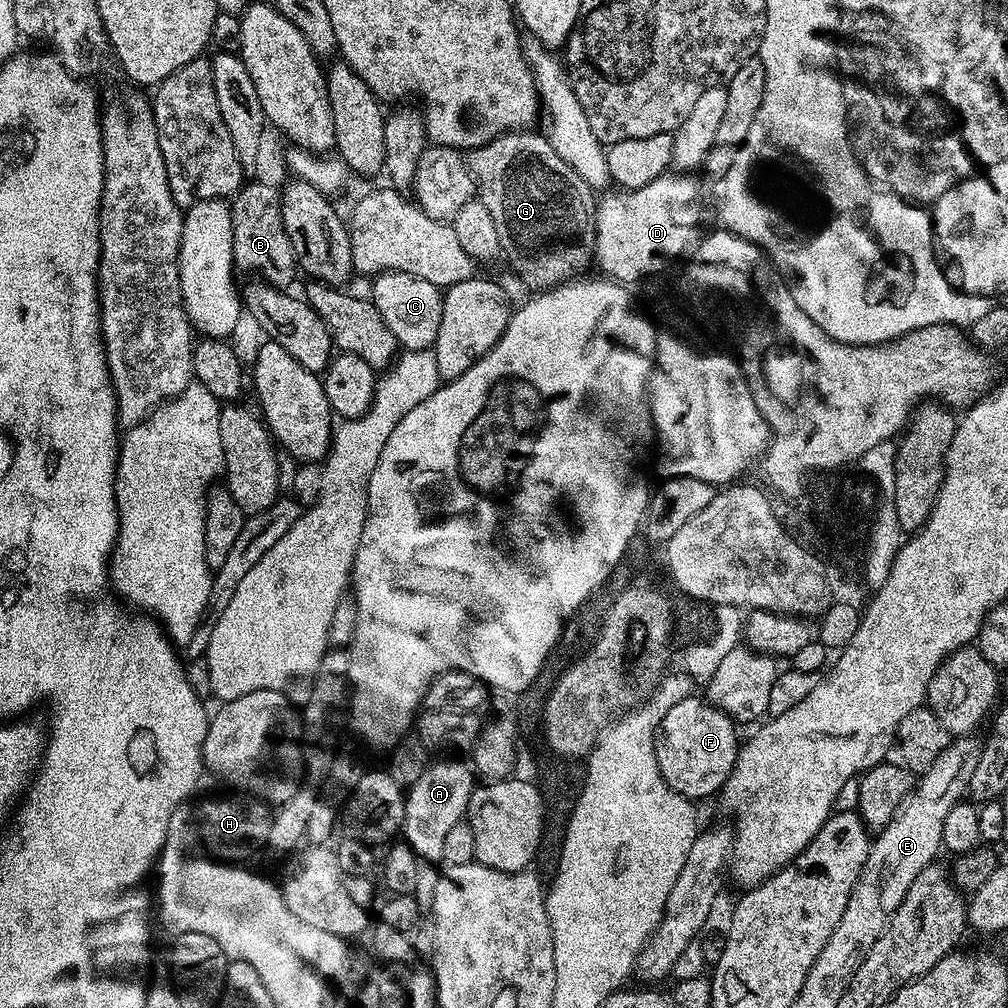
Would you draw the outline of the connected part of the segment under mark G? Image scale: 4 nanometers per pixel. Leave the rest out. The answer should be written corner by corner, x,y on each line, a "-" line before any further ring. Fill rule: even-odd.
536,130
502,132
487,144
471,149
466,159
476,179
478,199
494,218
503,259
508,259
509,266
520,275
526,287
547,290
587,273
584,271
594,260
597,197
592,187
555,153
547,135
540,133
539,136

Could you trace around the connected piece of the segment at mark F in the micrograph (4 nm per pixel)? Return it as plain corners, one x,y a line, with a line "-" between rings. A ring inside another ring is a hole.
699,695
687,696
682,702
670,706
666,710
666,718
656,729
656,757
658,758
658,770
662,778
678,794
688,797
693,802
700,802
703,796
712,796
723,789
728,780
728,775
736,765
736,755
740,753
741,737
736,737
738,725
735,720
730,719
722,710
709,704
707,699
698,698

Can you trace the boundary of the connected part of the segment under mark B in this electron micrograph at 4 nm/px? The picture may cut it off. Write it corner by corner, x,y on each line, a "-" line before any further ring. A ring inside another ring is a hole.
245,183
235,196
231,197
232,210
232,262
237,269
253,272
253,277
273,288
287,289
288,283
298,276
296,255
286,238
282,226
281,189
272,184

